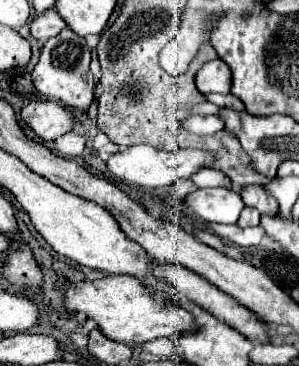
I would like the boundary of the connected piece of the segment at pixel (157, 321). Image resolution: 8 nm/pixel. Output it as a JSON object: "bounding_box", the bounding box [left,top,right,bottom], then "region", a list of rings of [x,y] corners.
{"bounding_box":[63,275,193,343],"region":[[[109,275],[97,281],[79,281],[65,291],[63,303],[71,313],[85,313],[107,339],[119,343],[145,343],[157,337],[177,337],[177,333],[183,333],[193,325],[193,315],[189,311],[153,299],[151,293],[131,275]]]}

